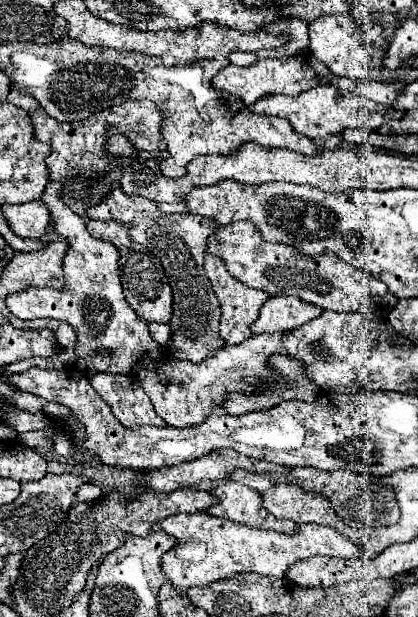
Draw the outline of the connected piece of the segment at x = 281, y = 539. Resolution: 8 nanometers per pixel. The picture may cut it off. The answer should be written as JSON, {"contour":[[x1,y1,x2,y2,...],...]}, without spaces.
{"contour":[[190,513,190,515,174,515,156,525,176,537,176,547,170,549,162,557,162,569,168,579,184,593,188,587,194,585,210,585,214,581,234,577,238,573,260,573,270,579,280,579,286,575,288,567,294,561,308,559,314,555,332,555,332,557,356,557,360,547,340,535,332,527,316,525,316,523,302,523,298,525,296,533,276,533,276,531,262,531,250,525,230,523,228,519,212,517,208,513]]}

